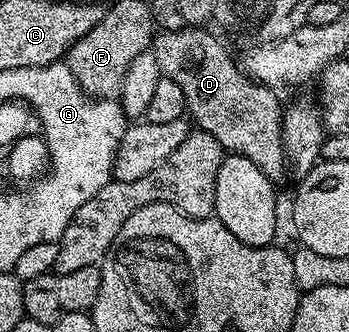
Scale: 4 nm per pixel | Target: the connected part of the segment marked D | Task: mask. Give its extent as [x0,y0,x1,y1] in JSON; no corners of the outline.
[151,26,287,183]

